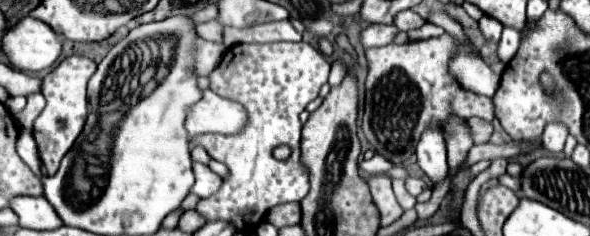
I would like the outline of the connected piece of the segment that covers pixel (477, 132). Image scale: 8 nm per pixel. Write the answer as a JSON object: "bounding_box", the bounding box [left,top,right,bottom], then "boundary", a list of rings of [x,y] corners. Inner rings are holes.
{"bounding_box":[467,118,493,144],"boundary":[[[471,118],[471,120],[467,120],[467,126],[471,130],[473,144],[485,144],[485,142],[489,142],[489,138],[493,134],[493,126],[489,122],[481,122],[479,118]]]}

